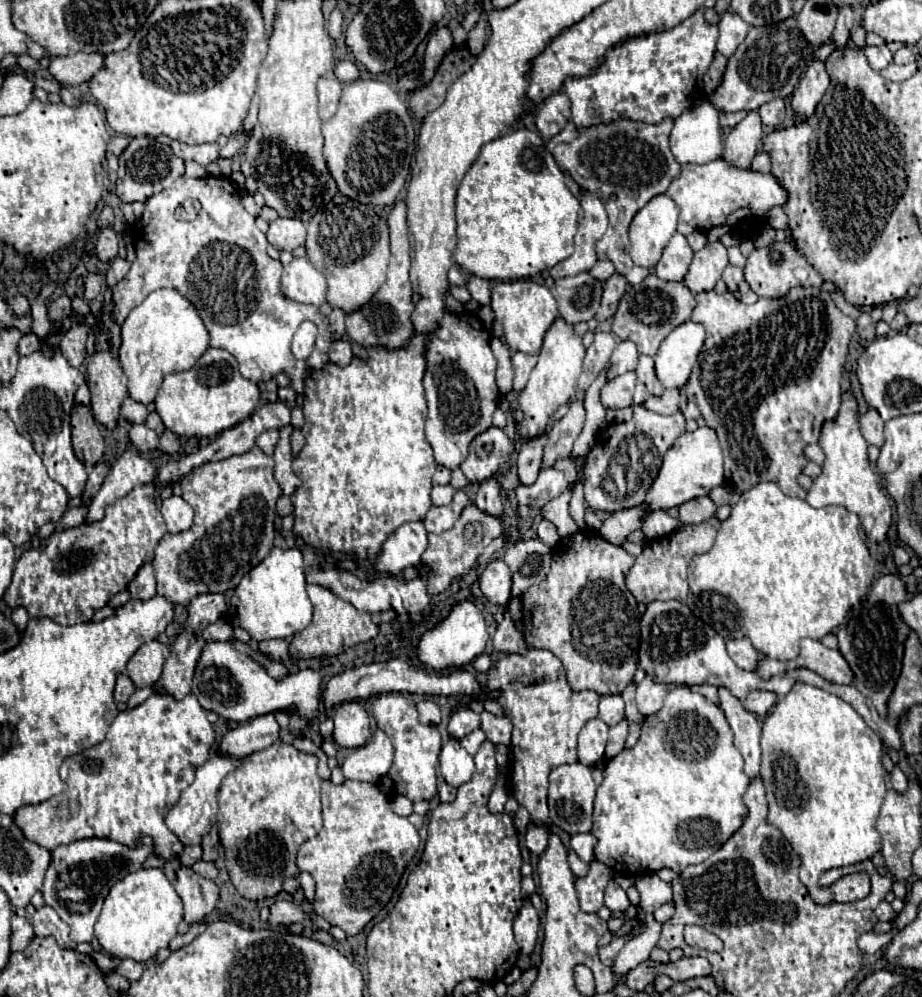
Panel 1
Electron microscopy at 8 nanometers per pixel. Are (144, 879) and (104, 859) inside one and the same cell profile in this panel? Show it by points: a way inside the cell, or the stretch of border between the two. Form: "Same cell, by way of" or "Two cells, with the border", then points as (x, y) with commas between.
Two cells, with the border (94, 941), (93, 928), (98, 917), (100, 917), (104, 899), (108, 896), (110, 889), (118, 881), (124, 879), (126, 875), (135, 873), (143, 868)

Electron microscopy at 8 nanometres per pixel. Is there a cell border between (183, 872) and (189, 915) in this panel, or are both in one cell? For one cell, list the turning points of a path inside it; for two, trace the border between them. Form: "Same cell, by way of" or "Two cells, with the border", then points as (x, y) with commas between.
Same cell, by way of (186, 894)

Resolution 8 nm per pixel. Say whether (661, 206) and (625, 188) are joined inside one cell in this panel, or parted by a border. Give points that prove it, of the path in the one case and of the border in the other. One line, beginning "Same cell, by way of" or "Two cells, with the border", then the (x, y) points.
Two cells, with the border (629, 234), (630, 225), (636, 213), (639, 213), (640, 209), (643, 209), (644, 205), (647, 205), (648, 201), (651, 201), (654, 197), (666, 194)

